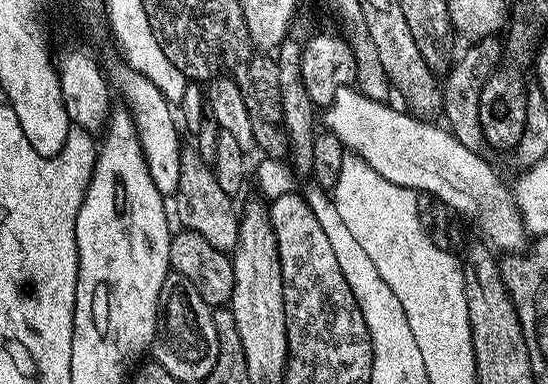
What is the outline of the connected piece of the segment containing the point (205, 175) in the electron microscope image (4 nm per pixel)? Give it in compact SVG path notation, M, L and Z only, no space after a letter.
M186 148L180 150L180 163L182 164L182 173L178 176L178 188L174 195L176 201L176 214L174 210L174 218L181 223L183 229L193 230L198 232L198 236L208 241L209 244L214 244L214 248L231 252L235 250L238 244L238 232L240 231L240 220L238 217L238 206L235 206L233 195L222 192L222 188L218 185L215 169L209 163L202 160L202 156L195 148Z

